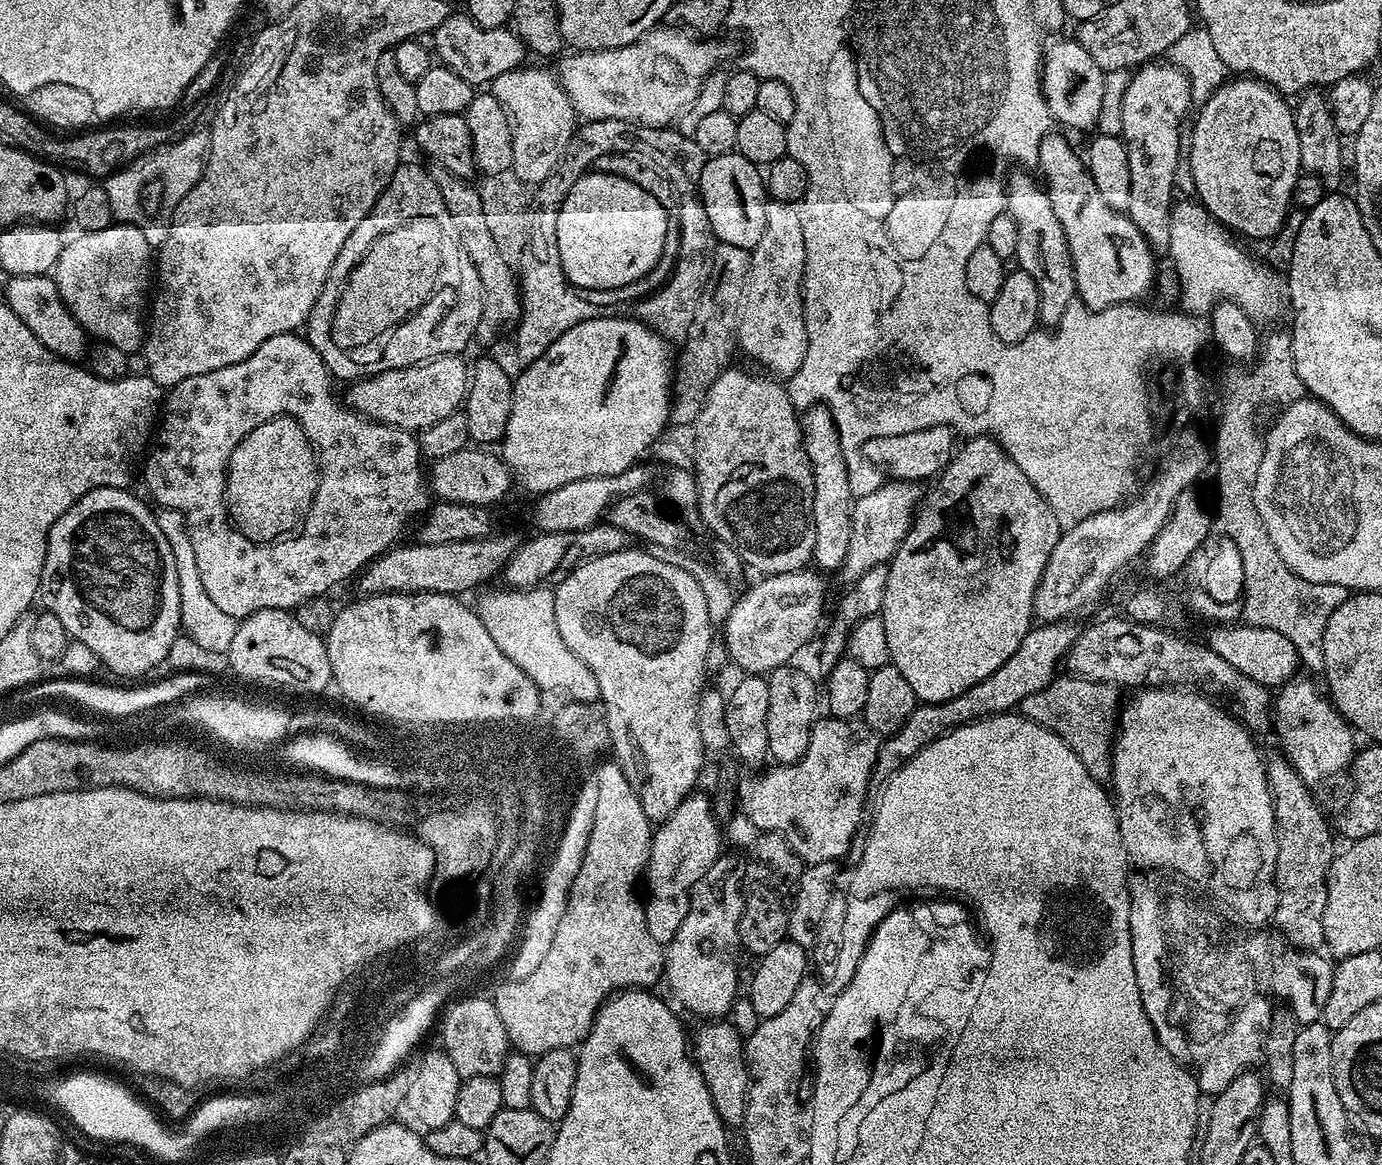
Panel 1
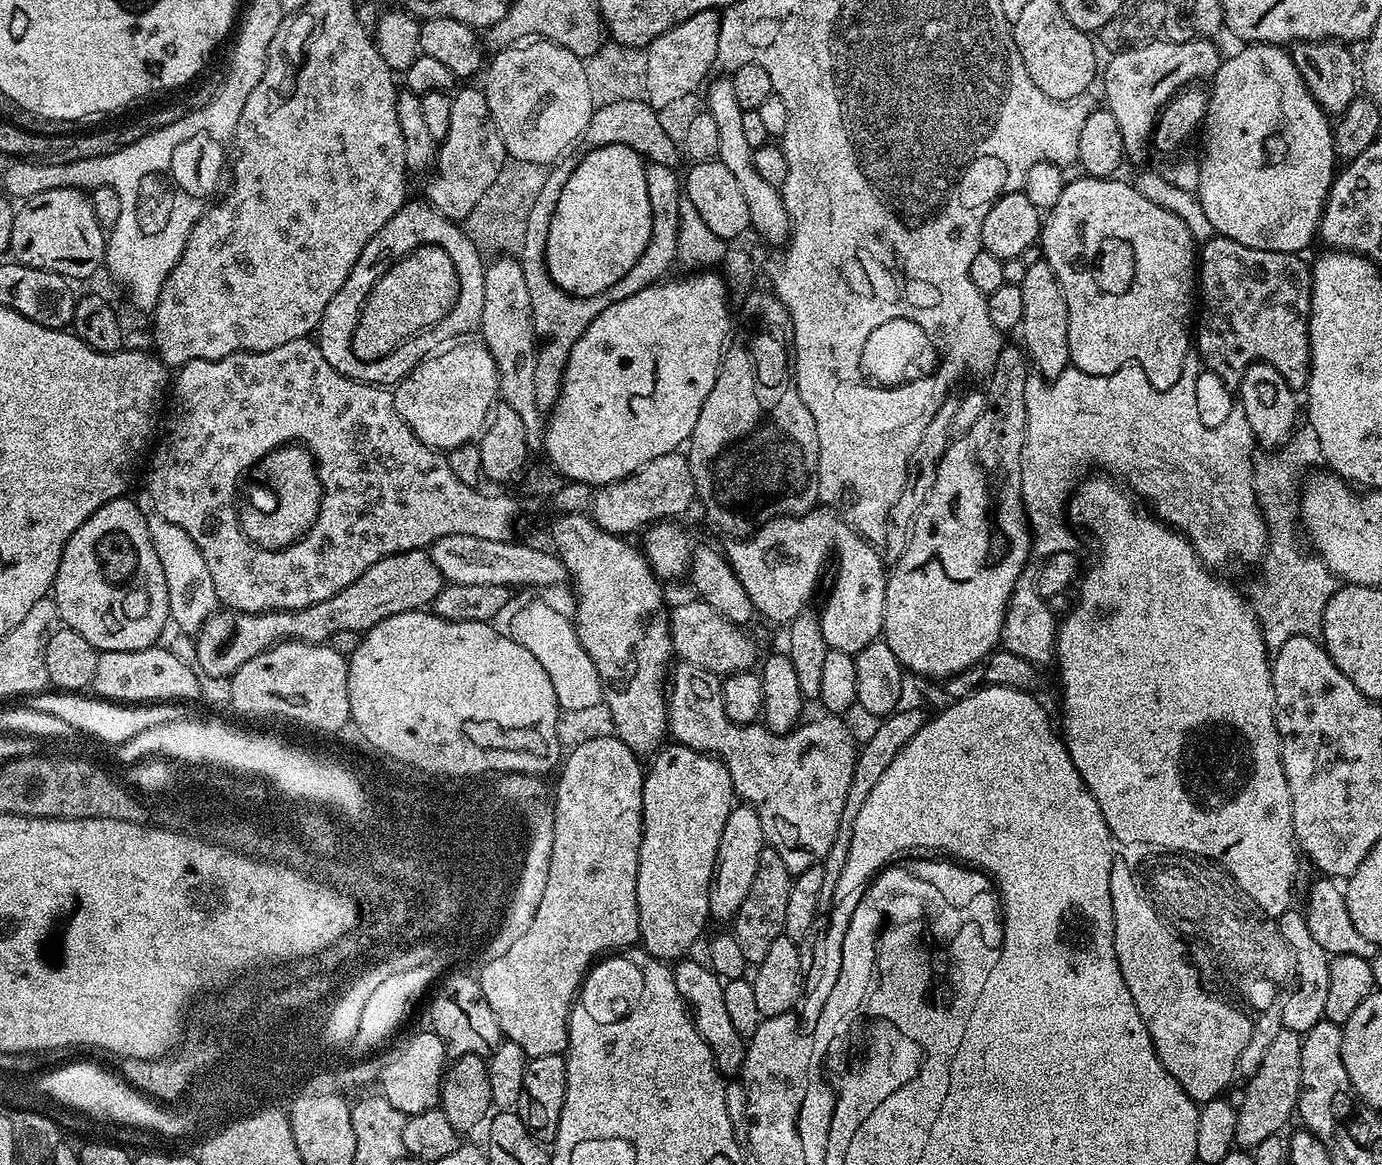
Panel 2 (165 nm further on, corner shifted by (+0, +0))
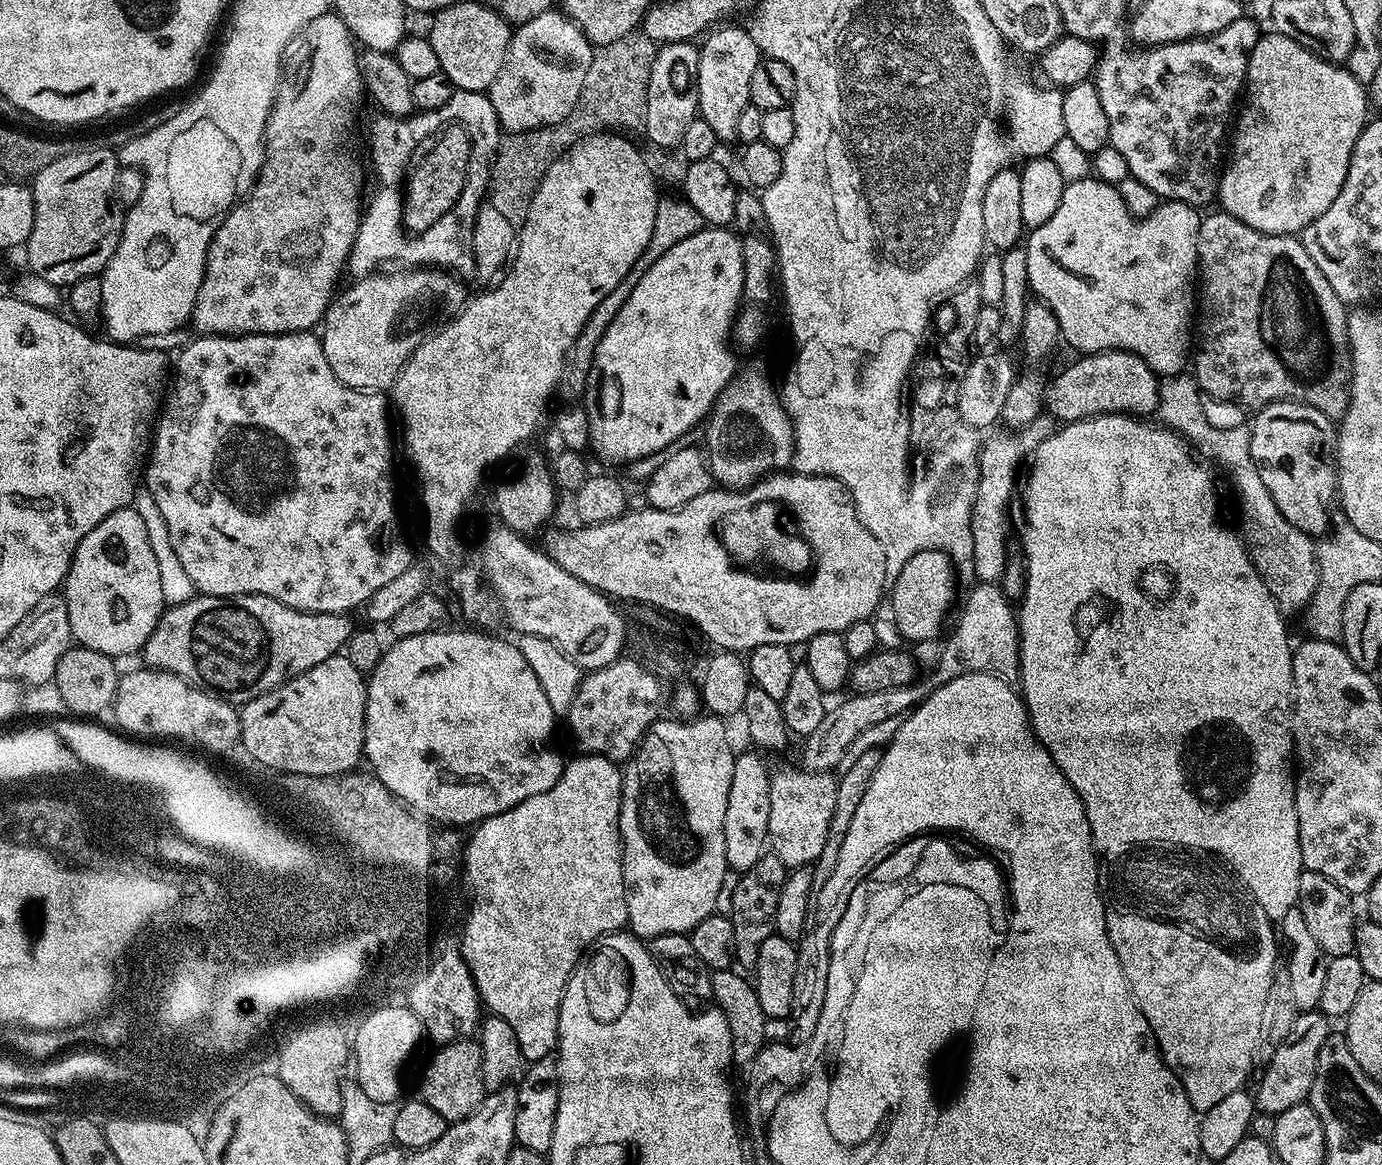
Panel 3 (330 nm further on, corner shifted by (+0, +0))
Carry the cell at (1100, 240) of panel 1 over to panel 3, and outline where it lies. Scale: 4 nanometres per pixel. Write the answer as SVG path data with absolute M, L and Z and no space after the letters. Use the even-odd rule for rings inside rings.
M1099 178L1073 180L1065 186L1062 202L1042 226L1029 231L1026 236L1026 261L1029 274L1028 286L1031 295L1044 304L1058 318L1060 335L1063 343L1068 343L1076 354L1094 352L1133 352L1142 362L1146 362L1160 378L1175 378L1185 371L1184 363L1190 360L1190 345L1194 340L1194 277L1198 272L1198 230L1202 219L1201 213L1193 205L1184 204L1181 200L1169 200L1157 203L1149 216L1134 216L1127 208L1119 187L1108 184Z

